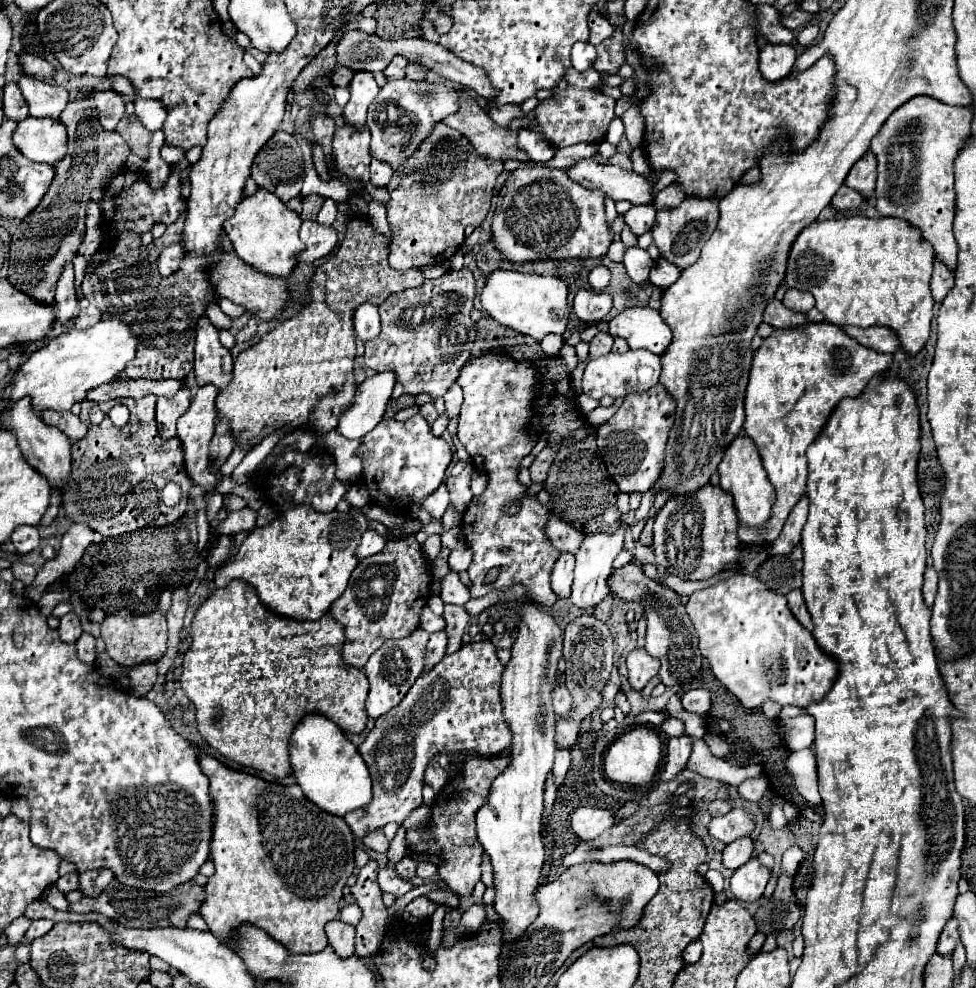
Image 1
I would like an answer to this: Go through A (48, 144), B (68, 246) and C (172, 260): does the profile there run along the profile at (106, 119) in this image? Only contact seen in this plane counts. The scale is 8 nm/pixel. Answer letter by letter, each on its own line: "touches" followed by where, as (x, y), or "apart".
A: apart
B: touches (98, 114)
C: apart

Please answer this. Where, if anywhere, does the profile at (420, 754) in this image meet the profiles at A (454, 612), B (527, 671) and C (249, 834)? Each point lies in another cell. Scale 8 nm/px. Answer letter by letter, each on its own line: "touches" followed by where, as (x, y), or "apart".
A: touches (455, 651)
B: touches (502, 712)
C: touches (350, 828)

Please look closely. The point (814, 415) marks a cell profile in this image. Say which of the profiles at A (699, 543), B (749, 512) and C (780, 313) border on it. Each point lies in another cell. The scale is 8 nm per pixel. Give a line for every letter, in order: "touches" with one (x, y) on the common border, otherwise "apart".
A: touches (739, 537)
B: touches (769, 482)
C: touches (789, 327)

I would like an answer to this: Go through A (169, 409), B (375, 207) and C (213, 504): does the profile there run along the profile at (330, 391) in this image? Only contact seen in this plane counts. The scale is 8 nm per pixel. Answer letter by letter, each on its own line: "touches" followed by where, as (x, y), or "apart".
A: apart
B: touches (378, 231)
C: touches (216, 406)

